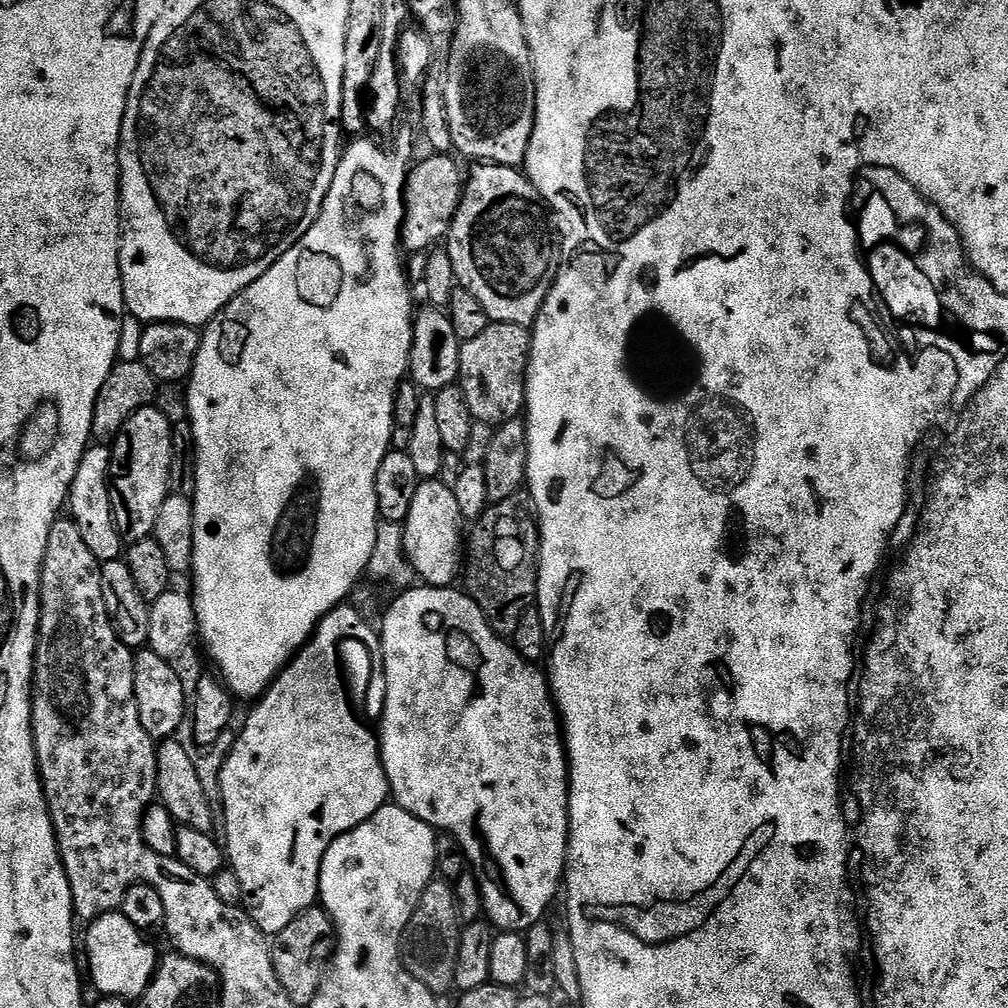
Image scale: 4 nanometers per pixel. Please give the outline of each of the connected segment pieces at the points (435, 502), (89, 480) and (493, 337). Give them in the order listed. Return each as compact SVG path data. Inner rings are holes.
M426 480L411 499L410 513L403 524L402 547L404 556L415 575L425 585L433 588L451 587L458 578L462 556L461 514L458 510L455 491L440 480ZM456 578L456 581L454 581Z
M92 446L85 452L80 460L80 465L76 471L76 477L72 483L71 489L66 501L67 511L70 513L70 519L78 526L82 534L82 542L90 546L90 550L96 556L97 560L107 562L107 560L121 559L122 537L116 530L116 519L112 515L112 500L109 496L110 489L110 452L104 446Z
M493 323L484 331L484 335L461 343L460 345L460 375L458 387L464 391L466 406L470 410L473 421L491 426L505 424L507 420L515 420L525 411L524 385L526 383L526 368L530 355L529 329L513 324Z

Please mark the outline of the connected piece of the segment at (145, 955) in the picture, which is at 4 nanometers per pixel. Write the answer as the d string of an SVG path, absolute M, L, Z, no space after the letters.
M119 911L107 912L91 921L88 928L88 962L92 966L92 980L96 988L108 998L139 998L151 983L158 965L158 952L144 941L145 933L136 928Z

